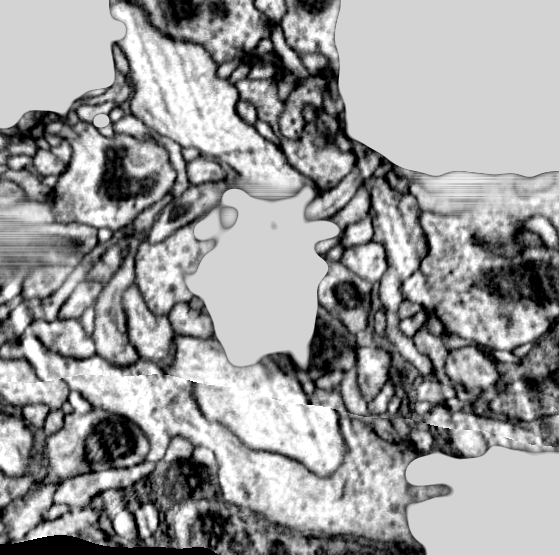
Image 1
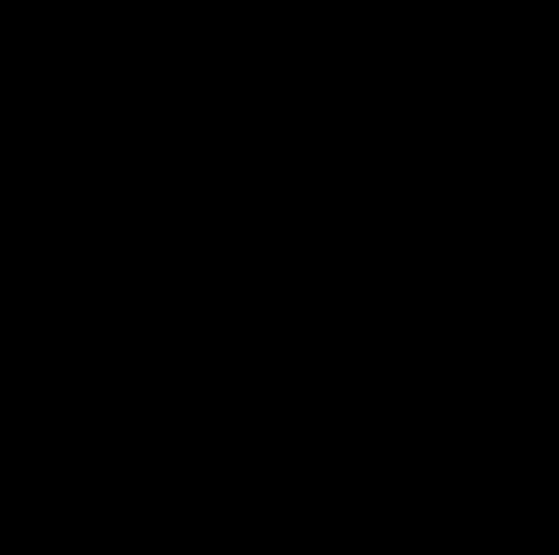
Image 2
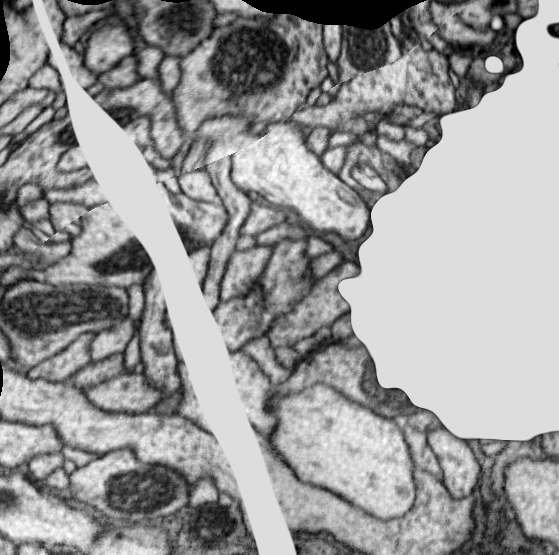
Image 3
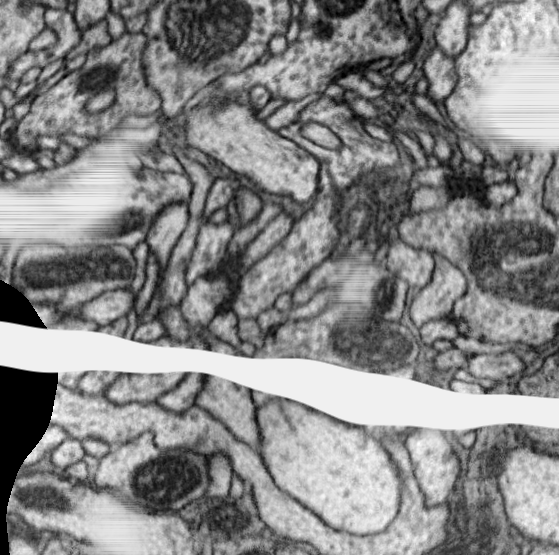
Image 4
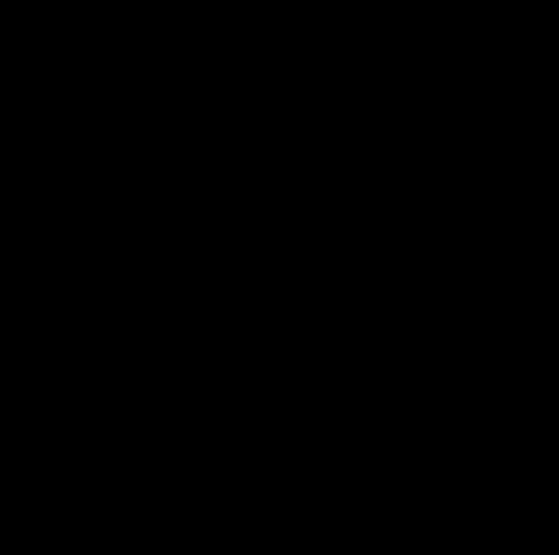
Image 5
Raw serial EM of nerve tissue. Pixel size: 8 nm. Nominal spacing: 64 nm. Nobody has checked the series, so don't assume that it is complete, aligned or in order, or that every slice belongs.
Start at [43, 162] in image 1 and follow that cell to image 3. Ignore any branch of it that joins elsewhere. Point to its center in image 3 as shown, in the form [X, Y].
[25, 242]

